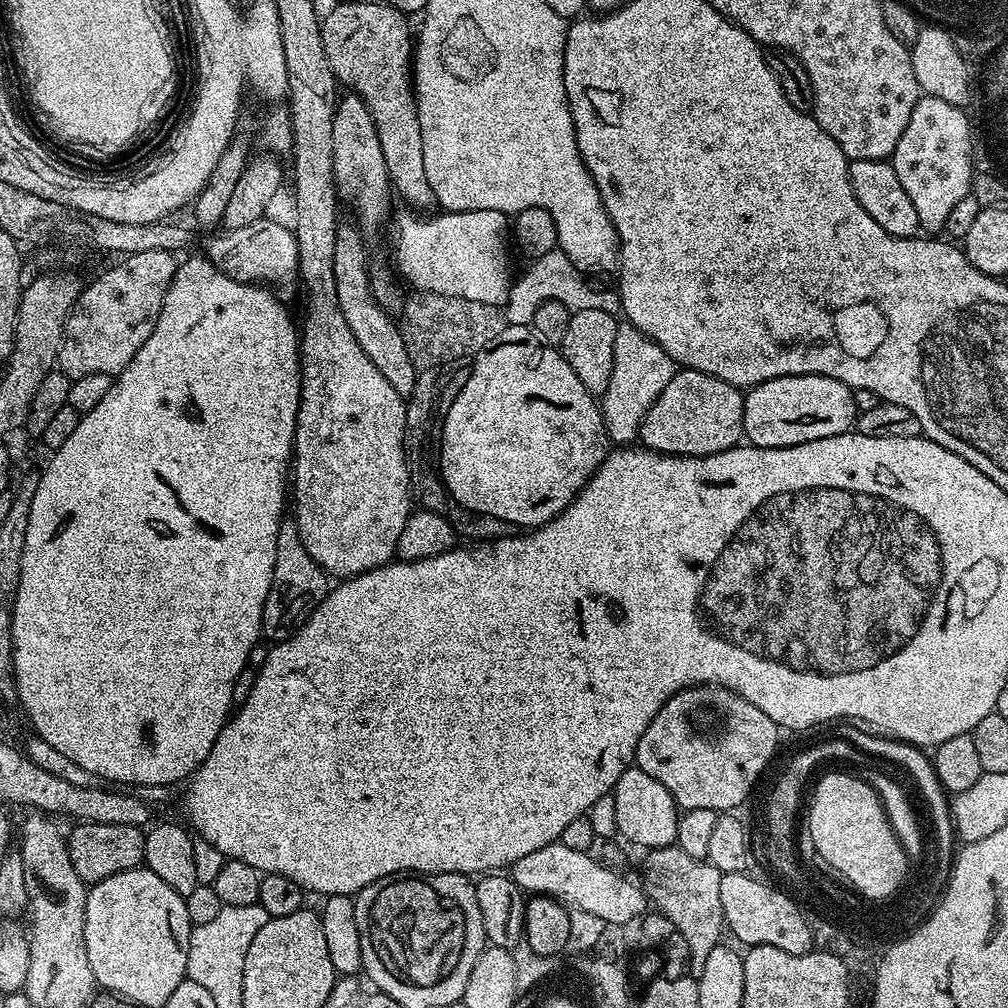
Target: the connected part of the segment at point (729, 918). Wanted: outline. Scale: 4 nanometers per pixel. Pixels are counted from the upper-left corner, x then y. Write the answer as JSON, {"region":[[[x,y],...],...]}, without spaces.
{"region":[[[725,872],[720,878],[720,893],[722,897],[722,914],[727,931],[733,932],[744,946],[761,944],[762,946],[779,946],[786,944],[782,938],[782,924],[784,920],[790,918],[792,924],[792,910],[801,910],[799,903],[791,899],[784,892],[779,892],[776,888],[771,888],[768,884],[763,884],[760,880],[755,880],[748,872]]]}

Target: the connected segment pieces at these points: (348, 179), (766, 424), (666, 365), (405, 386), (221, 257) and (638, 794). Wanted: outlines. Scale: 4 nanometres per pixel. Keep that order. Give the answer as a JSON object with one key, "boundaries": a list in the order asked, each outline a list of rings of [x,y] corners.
{"boundaries":[[[[355,94],[341,95],[336,101],[333,176],[337,197],[352,207],[355,223],[361,229],[380,228],[387,220],[389,223],[394,189],[388,181],[386,158],[382,158],[382,142],[378,142],[378,130],[366,102]]],[[[783,376],[756,384],[747,389],[744,397],[744,436],[747,443],[754,448],[785,448],[849,431],[858,415],[852,393],[853,389],[842,382],[825,376]]],[[[627,322],[617,327],[614,340],[614,374],[610,374],[610,386],[602,397],[604,429],[608,431],[608,438],[613,445],[628,446],[639,437],[640,423],[646,410],[654,406],[658,394],[666,390],[670,378],[674,378],[677,370],[678,365],[670,358],[670,354],[666,354],[666,350],[658,346],[658,342],[642,334],[642,330]]],[[[337,223],[334,238],[334,286],[338,290],[338,306],[342,306],[342,314],[346,318],[346,326],[350,326],[354,338],[358,338],[358,346],[366,350],[366,358],[378,366],[386,382],[398,390],[398,394],[409,397],[414,390],[417,371],[410,358],[410,350],[406,350],[404,334],[399,323],[388,317],[389,309],[381,304],[377,293],[372,292],[372,280],[368,277],[368,252],[364,249],[364,235],[355,223]]],[[[265,218],[212,237],[206,246],[207,259],[236,281],[264,283],[279,291],[292,291],[299,283],[300,271],[296,235],[289,225],[286,227],[272,219]]],[[[629,766],[618,778],[610,795],[614,798],[614,807],[618,813],[618,833],[636,844],[641,844],[644,850],[666,848],[676,843],[676,831],[681,813],[678,811],[674,798],[670,798],[670,790],[662,786],[650,774],[642,769]]]]}

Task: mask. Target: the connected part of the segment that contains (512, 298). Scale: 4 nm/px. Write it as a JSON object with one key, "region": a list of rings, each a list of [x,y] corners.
{"region":[[[559,250],[548,252],[544,256],[535,257],[529,264],[532,265],[521,276],[519,273],[515,277],[508,295],[506,305],[508,324],[531,325],[538,306],[542,306],[547,300],[562,302],[562,306],[566,306],[572,312],[578,310],[606,310],[616,314],[621,311],[619,291],[603,292],[600,288],[591,288],[584,281],[587,280],[585,273],[578,271],[574,266],[574,262],[570,262],[570,258],[566,258],[564,252]]]}

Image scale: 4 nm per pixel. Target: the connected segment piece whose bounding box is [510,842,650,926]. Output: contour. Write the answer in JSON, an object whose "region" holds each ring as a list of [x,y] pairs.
{"region":[[[560,842],[542,846],[526,858],[518,858],[510,869],[512,880],[525,893],[538,896],[550,896],[565,906],[578,910],[587,910],[596,917],[602,918],[604,925],[618,923],[623,926],[639,921],[649,911],[648,897],[639,883],[619,876],[614,867],[595,860],[594,855],[582,850],[570,850]]]}

